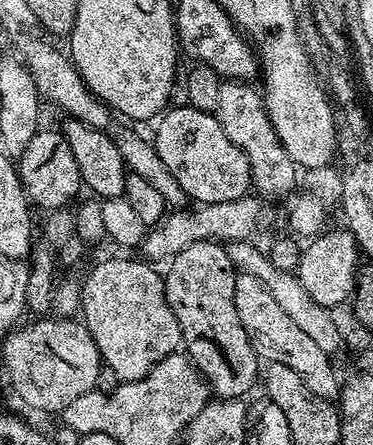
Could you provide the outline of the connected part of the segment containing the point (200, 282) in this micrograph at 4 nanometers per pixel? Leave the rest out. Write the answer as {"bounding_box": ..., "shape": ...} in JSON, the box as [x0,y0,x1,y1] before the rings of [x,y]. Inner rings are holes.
{"bounding_box":[165,239,261,399],"shape":[[[202,239],[189,245],[189,249],[181,249],[166,267],[165,297],[179,322],[187,358],[203,374],[208,388],[218,398],[243,399],[260,378],[261,360],[245,333],[245,325],[241,325],[241,317],[237,317],[233,301],[237,272],[226,246],[219,241]]]}

